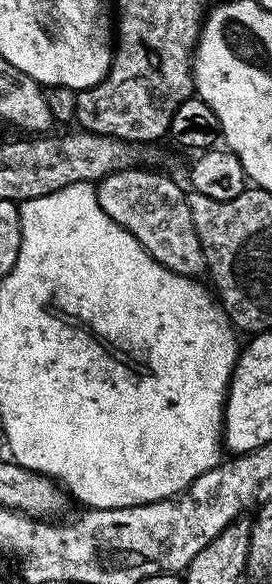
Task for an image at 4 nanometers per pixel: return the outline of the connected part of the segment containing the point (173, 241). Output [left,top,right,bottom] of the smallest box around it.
[98,169,205,277]

